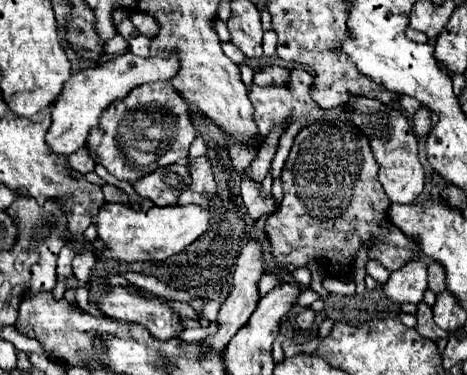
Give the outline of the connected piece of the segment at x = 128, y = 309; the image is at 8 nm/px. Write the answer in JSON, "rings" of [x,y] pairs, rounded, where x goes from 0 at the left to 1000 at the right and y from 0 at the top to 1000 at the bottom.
{"rings":[[[238,763],[233,784],[212,795],[208,816],[233,848],[293,859],[319,875],[319,885],[328,885],[336,907],[362,907],[362,896],[383,896],[383,885],[392,880],[383,864],[383,843],[358,811],[340,800],[289,795],[255,763]]]}

